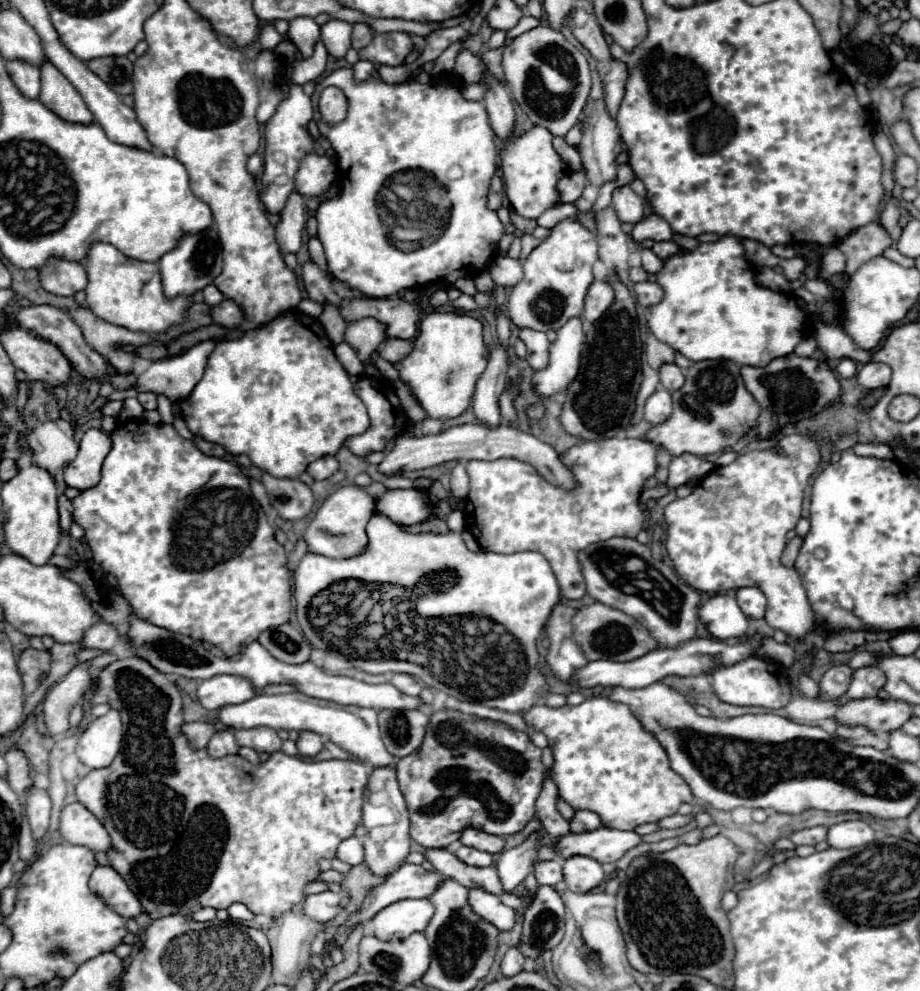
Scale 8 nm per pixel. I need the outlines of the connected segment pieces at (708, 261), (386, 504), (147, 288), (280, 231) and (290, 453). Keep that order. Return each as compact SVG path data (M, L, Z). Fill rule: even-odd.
M726 234L716 242L702 242L694 250L680 250L664 260L662 270L656 272L658 284L664 290L664 298L658 304L646 308L646 320L648 328L652 324L652 334L692 362L722 358L742 366L766 366L774 358L792 354L796 344L808 332L808 316L800 310L794 296L758 286L750 264L746 260L740 262L740 256L744 256L742 240L738 236Z
M388 490L376 500L376 512L390 516L400 526L410 526L422 522L432 512L432 506L418 490Z
M92 244L88 258L88 286L86 286L86 302L88 308L102 320L124 326L136 332L148 334L162 334L172 326L178 326L186 320L190 306L194 304L192 296L176 296L166 298L162 292L162 280L158 264L154 262L140 262L124 256L112 244Z
M292 192L284 210L280 212L280 222L276 226L276 242L282 254L296 254L302 246L302 232L306 226L306 206L298 192Z
M298 312L282 314L260 330L248 330L238 340L220 342L190 396L176 400L188 430L198 438L222 444L230 454L246 454L262 472L278 478L298 478L320 456L334 456L346 436L362 434L370 426L366 408L354 396L348 372L336 360L330 344L320 322Z

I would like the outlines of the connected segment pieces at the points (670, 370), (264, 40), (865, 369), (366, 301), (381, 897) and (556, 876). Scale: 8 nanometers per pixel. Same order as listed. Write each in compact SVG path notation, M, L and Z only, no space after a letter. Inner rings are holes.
M664 364L660 368L660 384L668 390L668 392L674 392L674 390L680 390L684 386L684 374L682 370L676 366L676 364Z
M268 26L264 30L264 34L262 34L262 28L260 28L260 44L264 44L266 50L274 50L278 42L280 42L280 34L272 26Z
M868 362L860 368L860 372L856 374L856 380L864 390L884 388L890 382L890 368L886 368L886 364Z
M360 296L350 300L340 300L338 310L348 324L370 316L386 326L384 332L388 338L416 338L422 306L400 298Z
M404 864L398 872L394 872L394 876L388 876L380 886L376 886L366 896L366 900L360 906L360 910L356 914L352 914L344 926L338 928L338 944L342 946L346 942L346 936L348 936L350 928L354 924L370 920L382 908L386 908L386 906L390 906L390 904L394 904L398 900L406 900L406 898L430 898L434 894L434 890L444 880L446 878L440 872L436 872L436 870L428 872L422 866Z
M562 860L536 862L534 874L540 886L556 886L558 882L562 882Z

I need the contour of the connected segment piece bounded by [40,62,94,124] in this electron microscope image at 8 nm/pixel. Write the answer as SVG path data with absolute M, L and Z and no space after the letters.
M50 62L42 64L42 92L40 102L56 116L72 124L92 124L94 116L88 110L80 92L54 68Z

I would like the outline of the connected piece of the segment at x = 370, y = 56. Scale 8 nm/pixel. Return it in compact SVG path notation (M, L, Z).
M388 32L376 34L374 40L360 50L362 60L370 60L372 64L388 64L398 66L404 64L404 58L412 50L412 38L406 32Z

